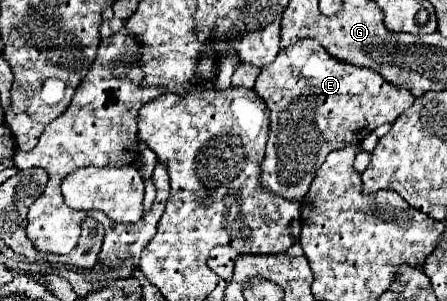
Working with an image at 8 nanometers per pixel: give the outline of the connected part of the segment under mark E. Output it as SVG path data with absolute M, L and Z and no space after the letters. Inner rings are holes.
M301 39L281 49L277 59L261 69L255 93L271 111L271 133L259 175L261 187L291 201L303 199L317 167L331 151L361 143L375 127L393 123L415 101L409 89L391 85L371 69L333 59L313 39Z

